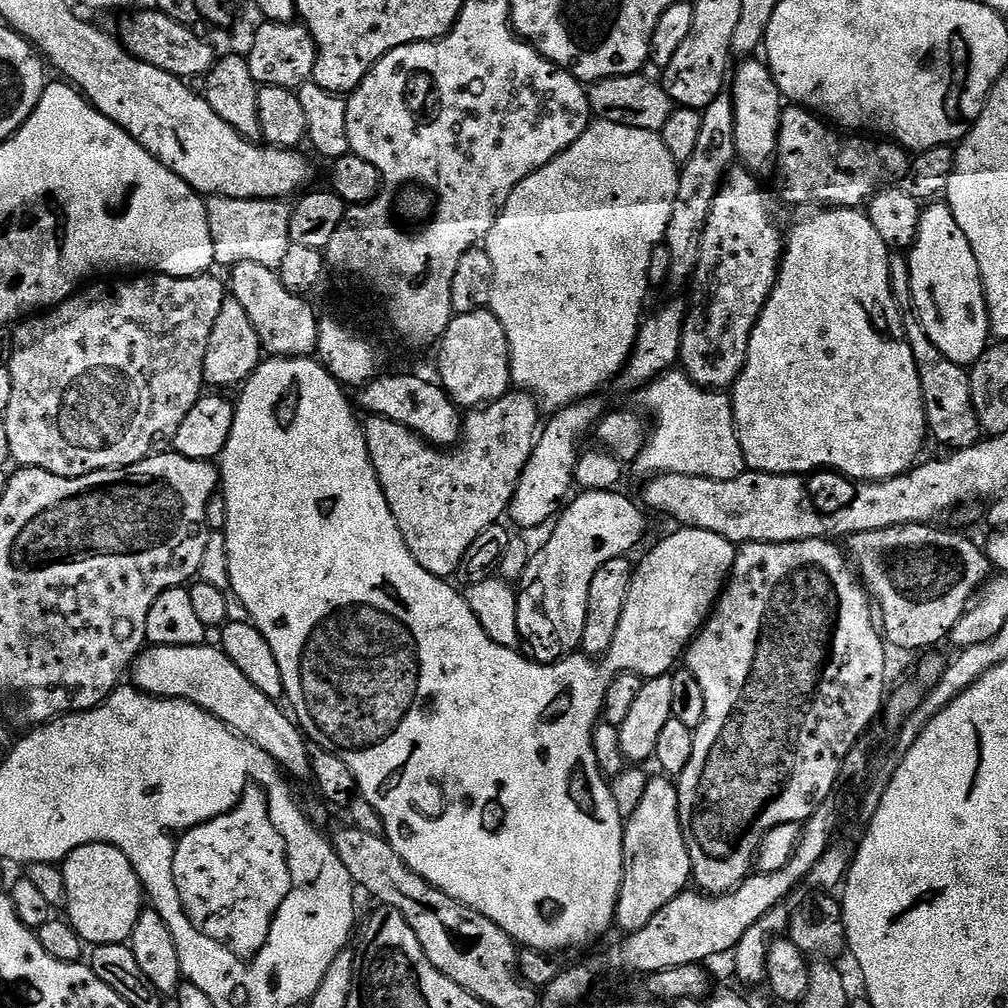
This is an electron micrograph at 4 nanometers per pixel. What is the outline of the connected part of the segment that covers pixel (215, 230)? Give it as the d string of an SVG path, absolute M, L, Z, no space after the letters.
M213 196L207 201L210 238L214 242L216 264L231 266L242 262L258 262L279 270L288 249L291 207L282 200L235 200Z

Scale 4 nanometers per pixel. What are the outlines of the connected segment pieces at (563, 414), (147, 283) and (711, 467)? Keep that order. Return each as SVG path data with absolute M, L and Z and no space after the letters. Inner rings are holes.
M589 398L579 400L577 404L571 404L565 408L559 409L552 421L543 425L539 433L534 450L530 454L530 462L522 470L522 478L514 490L514 498L510 502L507 515L512 516L512 520L520 528L540 528L544 523L547 525L565 507L566 501L574 492L574 470L576 469L576 460L582 451L580 439L584 435L591 433L595 425L600 423L600 417L604 415L606 405L600 401L600 398Z
M140 274L135 278L121 279L124 280L121 284L89 283L68 299L63 300L59 306L41 315L39 317L41 320L37 324L32 324L24 333L19 333L16 349L7 365L10 370L10 382L14 382L14 390L10 393L10 406L6 406L6 410L2 413L2 418L6 422L6 434L10 441L12 460L22 468L37 468L55 476L74 478L107 468L125 468L153 455L155 448L152 447L159 440L167 441L178 430L178 426L182 426L180 404L189 404L193 408L206 388L204 383L206 346L210 346L210 330L214 330L218 310L222 310L222 302L226 299L225 281L223 284L218 277L212 275Z
M669 370L660 375L643 389L642 395L645 406L656 419L656 425L651 425L648 440L634 465L635 471L640 471L644 478L651 478L661 472L673 472L687 476L705 476L711 480L733 480L746 471L732 413L731 395L700 387L683 370Z

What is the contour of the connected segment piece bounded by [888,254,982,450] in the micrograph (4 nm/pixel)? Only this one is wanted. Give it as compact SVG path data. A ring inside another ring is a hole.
M900 254L889 255L888 269L890 270L890 290L894 294L896 304L904 313L904 333L910 342L914 362L918 366L918 374L922 382L924 413L928 419L931 439L934 438L938 443L945 444L948 450L970 448L981 439L982 429L972 401L969 369L963 364L950 362L950 358L943 356L930 342L915 308L912 307L912 279L908 273L907 259Z

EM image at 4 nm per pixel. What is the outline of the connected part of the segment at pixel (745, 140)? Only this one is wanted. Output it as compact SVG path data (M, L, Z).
M744 58L739 61L737 68L735 65L734 75L730 80L730 95L734 102L734 138L739 163L749 172L760 174L768 163L773 163L776 155L782 97L767 63L763 59L756 59Z

